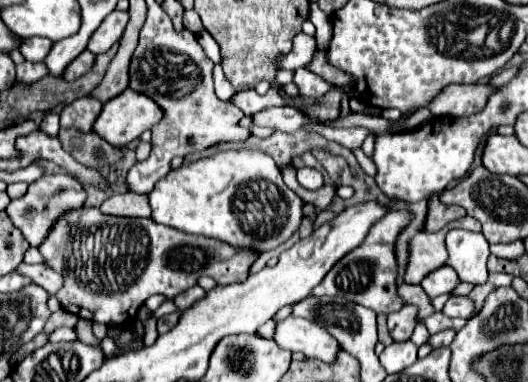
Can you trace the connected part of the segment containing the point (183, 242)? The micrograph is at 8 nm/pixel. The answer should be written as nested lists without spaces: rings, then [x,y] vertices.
[[[86,205],[74,211],[66,211],[62,217],[58,217],[48,237],[40,243],[38,251],[44,257],[46,267],[58,271],[64,277],[62,289],[54,293],[62,309],[82,319],[116,327],[134,323],[138,309],[150,295],[162,293],[172,299],[178,293],[184,293],[184,289],[198,285],[200,277],[212,277],[218,285],[238,283],[248,277],[250,265],[256,261],[256,253],[240,253],[240,249],[232,249],[230,245],[210,237],[188,235],[166,225],[156,225],[152,219],[112,217],[104,215],[102,211],[88,211]]]

